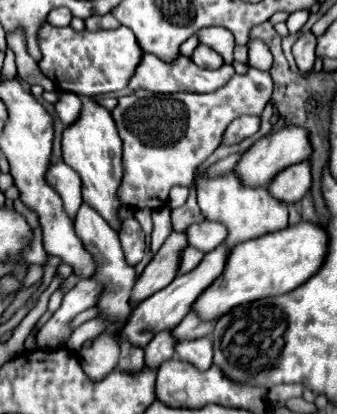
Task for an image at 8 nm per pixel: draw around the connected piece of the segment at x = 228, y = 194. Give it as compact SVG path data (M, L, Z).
M228 171L218 177L208 177L200 173L196 179L198 205L206 219L220 221L228 227L228 245L236 245L248 239L256 239L270 231L280 231L288 227L288 207L284 201L278 201L268 193L266 187L246 187L240 183L234 171Z

